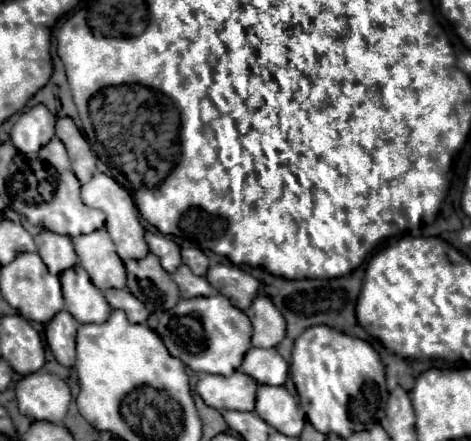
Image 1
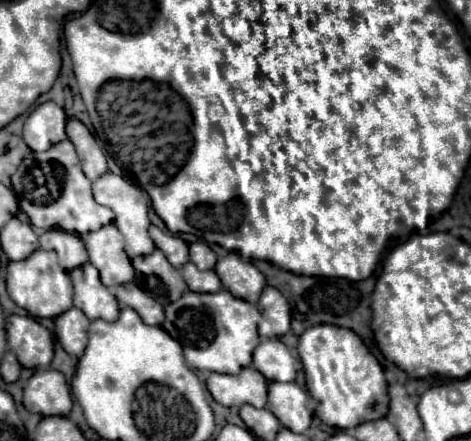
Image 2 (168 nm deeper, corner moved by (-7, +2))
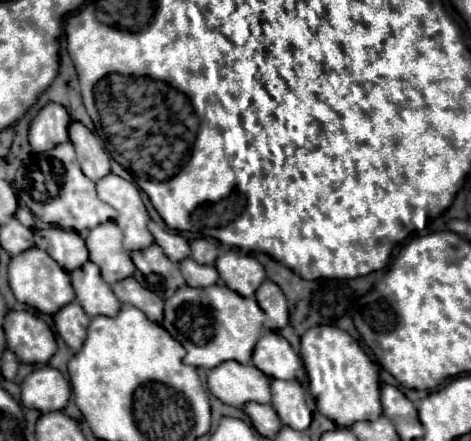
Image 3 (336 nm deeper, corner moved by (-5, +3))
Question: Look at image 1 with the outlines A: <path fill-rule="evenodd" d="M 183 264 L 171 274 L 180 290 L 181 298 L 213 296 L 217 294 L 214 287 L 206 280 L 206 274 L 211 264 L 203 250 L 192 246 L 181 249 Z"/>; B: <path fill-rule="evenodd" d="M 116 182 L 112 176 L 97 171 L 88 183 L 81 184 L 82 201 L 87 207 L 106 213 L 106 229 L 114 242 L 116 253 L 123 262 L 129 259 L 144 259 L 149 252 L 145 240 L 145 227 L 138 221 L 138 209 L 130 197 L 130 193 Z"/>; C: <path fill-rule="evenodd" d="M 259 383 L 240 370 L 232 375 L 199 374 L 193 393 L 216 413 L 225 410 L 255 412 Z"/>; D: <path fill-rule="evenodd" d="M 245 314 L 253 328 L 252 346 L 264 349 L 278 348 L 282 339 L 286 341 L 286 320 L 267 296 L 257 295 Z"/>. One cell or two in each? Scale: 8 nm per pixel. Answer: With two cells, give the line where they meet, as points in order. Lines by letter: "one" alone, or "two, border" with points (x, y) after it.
A: two, border (183, 264), (195, 274), (205, 276)
B: one
C: one
D: one

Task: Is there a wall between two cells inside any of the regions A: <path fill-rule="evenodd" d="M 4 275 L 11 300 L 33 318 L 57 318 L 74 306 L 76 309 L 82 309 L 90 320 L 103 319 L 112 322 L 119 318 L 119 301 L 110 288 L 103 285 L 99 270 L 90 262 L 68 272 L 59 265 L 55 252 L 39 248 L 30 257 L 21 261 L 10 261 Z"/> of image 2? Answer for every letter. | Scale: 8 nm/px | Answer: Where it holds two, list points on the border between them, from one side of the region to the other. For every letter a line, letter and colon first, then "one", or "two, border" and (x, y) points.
A: two, border (70, 272), (68, 274), (72, 284), (72, 303), (74, 305)

